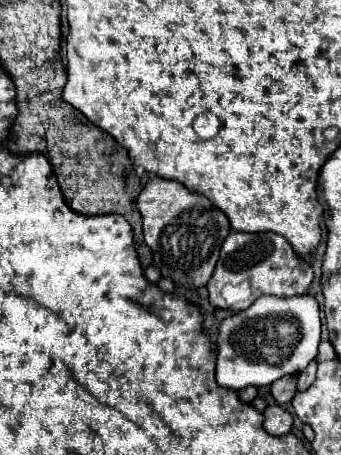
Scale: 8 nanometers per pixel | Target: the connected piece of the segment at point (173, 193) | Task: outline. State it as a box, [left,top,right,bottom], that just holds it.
[138,177,230,289]

